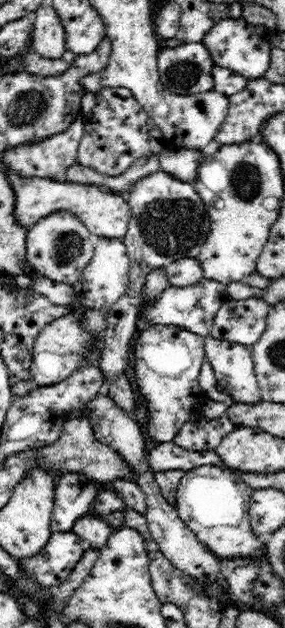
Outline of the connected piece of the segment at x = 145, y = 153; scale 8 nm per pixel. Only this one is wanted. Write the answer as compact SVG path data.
M102 87L97 93L96 104L93 111L84 116L84 132L77 150L77 162L82 166L106 176L118 176L138 158L159 155L170 146L131 90Z

